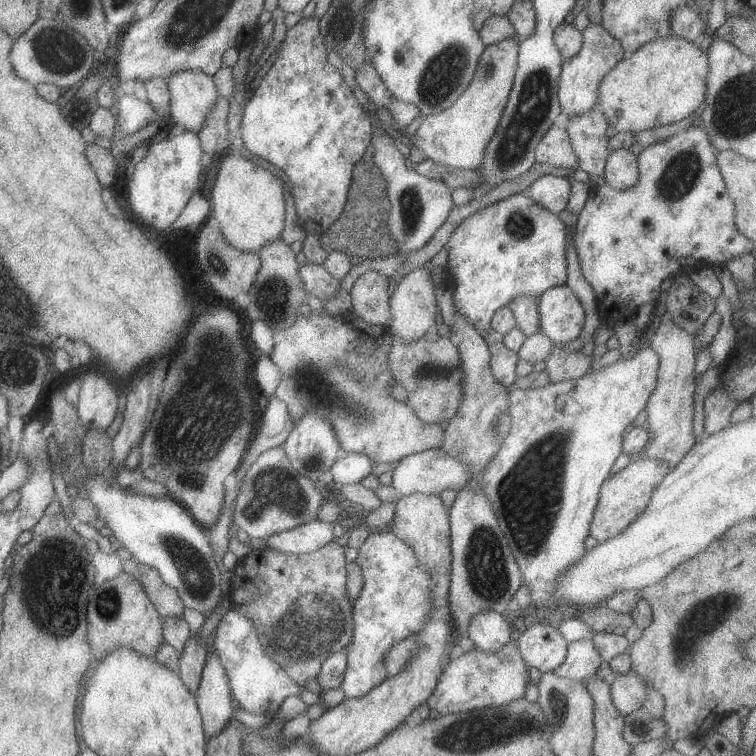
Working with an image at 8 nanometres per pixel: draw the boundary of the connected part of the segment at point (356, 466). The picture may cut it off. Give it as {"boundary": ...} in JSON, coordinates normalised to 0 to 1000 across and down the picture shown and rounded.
{"boundary":[[[459,599],[455,606],[448,606],[439,614],[437,626],[443,639],[476,639],[485,628],[492,627],[495,612],[489,604],[484,606],[480,601]]]}

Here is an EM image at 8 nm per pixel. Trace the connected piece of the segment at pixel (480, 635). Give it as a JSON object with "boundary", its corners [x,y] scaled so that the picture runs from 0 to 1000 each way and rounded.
{"boundary":[[[640,807],[624,815],[619,840],[635,860],[659,862],[665,852],[675,849],[675,828],[663,812],[652,807]]]}

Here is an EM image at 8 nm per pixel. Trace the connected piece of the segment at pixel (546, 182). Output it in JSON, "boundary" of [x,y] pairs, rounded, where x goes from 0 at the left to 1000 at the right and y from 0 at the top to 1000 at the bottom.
{"boundary":[[[718,231],[702,243],[696,255],[701,265],[714,270],[714,275],[738,284],[749,279],[757,251],[754,242],[750,234]]]}

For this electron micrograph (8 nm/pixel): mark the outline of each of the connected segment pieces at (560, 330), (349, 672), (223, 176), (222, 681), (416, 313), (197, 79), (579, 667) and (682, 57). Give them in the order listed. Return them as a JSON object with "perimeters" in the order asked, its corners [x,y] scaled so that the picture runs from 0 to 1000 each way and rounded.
{"perimeters":[[[[750,376],[720,385],[712,413],[716,440],[734,455],[749,455],[770,442],[775,423],[772,405]]],[[[513,698],[501,700],[489,705],[481,720],[476,722],[472,741],[480,763],[481,775],[467,795],[466,815],[468,819],[468,839],[466,849],[460,853],[462,873],[451,905],[458,925],[476,923],[487,918],[496,907],[504,906],[512,896],[512,886],[504,874],[521,852],[548,843],[561,825],[566,823],[566,812],[571,810],[571,762],[556,749],[550,730]]],[[[323,198],[307,200],[295,212],[278,259],[278,294],[283,295],[302,323],[320,333],[341,335],[349,323],[372,317],[376,304],[377,271],[373,238],[360,228],[323,212]]],[[[278,849],[275,858],[275,870],[270,878],[265,907],[258,918],[274,978],[291,971],[299,963],[302,952],[310,948],[311,935],[302,892],[291,876],[286,854]]],[[[562,352],[550,354],[538,365],[530,368],[525,378],[519,384],[515,398],[516,426],[513,426],[512,433],[519,444],[529,444],[529,447],[534,447],[540,452],[550,452],[563,439],[575,434],[581,406],[577,389],[574,389],[574,373]]],[[[241,93],[225,101],[221,111],[226,122],[226,156],[246,172],[263,173],[288,130],[283,102],[262,93]]],[[[772,844],[772,847],[762,847],[751,849],[751,852],[754,854],[750,857],[746,876],[735,886],[731,886],[730,893],[770,899],[788,890],[796,878],[796,868],[791,865],[786,847]]],[[[890,46],[857,56],[841,69],[828,71],[810,95],[799,101],[791,119],[790,143],[816,175],[843,176],[914,153],[931,138],[934,101],[939,95],[937,71],[926,60]]]]}

